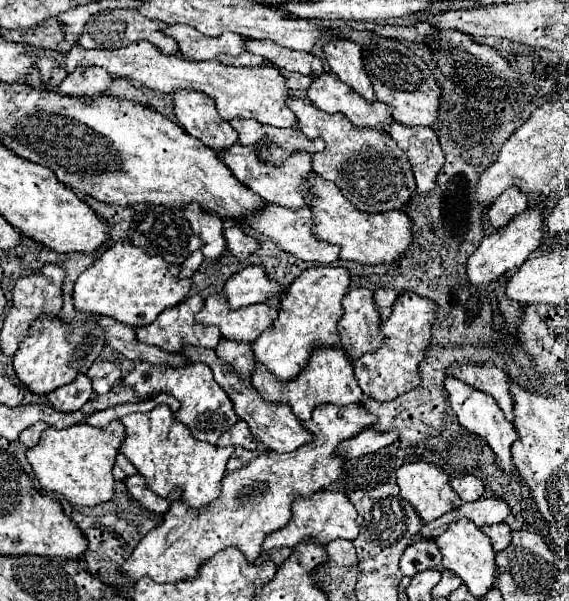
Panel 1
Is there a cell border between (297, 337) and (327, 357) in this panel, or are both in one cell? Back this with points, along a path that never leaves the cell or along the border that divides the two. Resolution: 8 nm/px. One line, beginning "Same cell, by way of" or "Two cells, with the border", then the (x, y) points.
Two cells, with the border (290, 380), (297, 379), (301, 372), (306, 371), (309, 362), (312, 361), (313, 354), (319, 348), (342, 349)

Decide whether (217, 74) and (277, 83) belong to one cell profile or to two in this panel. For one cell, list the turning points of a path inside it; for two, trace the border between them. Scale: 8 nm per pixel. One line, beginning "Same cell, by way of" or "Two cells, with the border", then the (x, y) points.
Same cell, by way of (244, 86)

